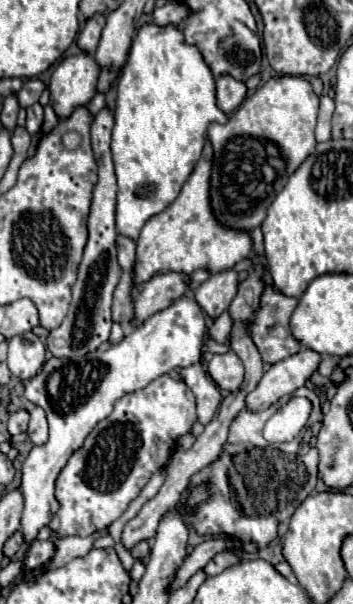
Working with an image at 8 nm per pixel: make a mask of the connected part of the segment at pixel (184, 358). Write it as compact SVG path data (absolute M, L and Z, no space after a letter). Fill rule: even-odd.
M182 294L168 308L150 316L142 326L134 328L122 342L106 352L90 352L76 360L50 358L44 368L28 382L26 398L38 404L50 424L50 438L44 446L34 446L22 464L22 494L24 512L20 530L24 542L30 546L38 532L48 526L60 508L56 498L56 478L66 466L68 458L84 444L100 418L112 414L114 402L126 394L138 392L152 380L172 372L174 368L188 368L202 356L206 336L206 320L200 304L192 294Z

